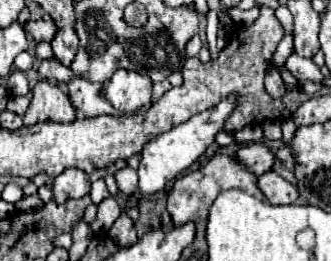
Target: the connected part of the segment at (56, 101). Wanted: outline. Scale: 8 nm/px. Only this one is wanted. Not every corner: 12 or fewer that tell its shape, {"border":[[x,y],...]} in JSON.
{"border":[[49,80],[33,88],[23,116],[37,122],[73,122],[69,94]]}

